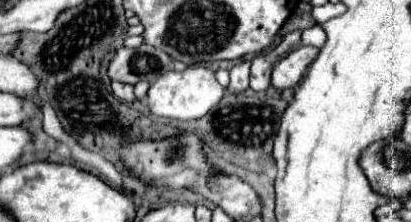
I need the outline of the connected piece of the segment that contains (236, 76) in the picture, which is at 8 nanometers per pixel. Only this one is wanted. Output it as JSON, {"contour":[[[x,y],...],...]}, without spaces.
{"contour":[[[241,61],[231,69],[231,83],[229,83],[229,91],[239,95],[243,91],[249,89],[249,61]]]}

